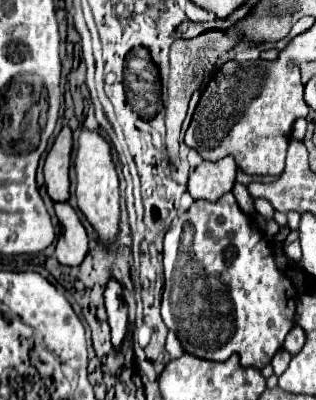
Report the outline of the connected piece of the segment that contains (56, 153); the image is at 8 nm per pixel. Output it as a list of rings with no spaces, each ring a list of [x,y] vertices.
[[[63,126],[59,132],[51,152],[45,160],[45,184],[47,192],[55,202],[69,200],[69,164],[71,164],[71,150],[73,150],[73,136],[71,128]]]

